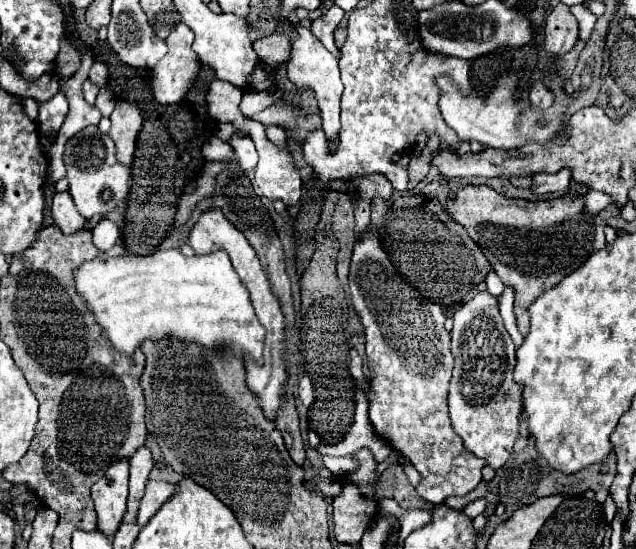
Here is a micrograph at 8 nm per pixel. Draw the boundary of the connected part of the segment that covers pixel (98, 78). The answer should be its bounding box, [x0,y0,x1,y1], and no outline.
[89,61,107,87]

